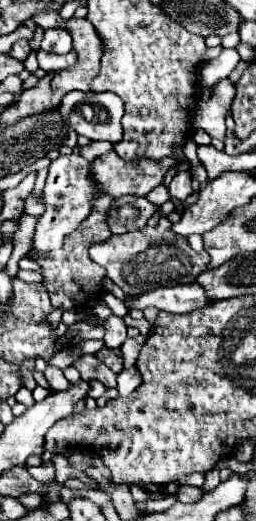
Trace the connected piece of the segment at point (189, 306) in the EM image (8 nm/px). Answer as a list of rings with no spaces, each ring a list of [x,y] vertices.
[[[195,283],[161,287],[151,293],[145,293],[145,295],[125,299],[127,309],[143,311],[147,307],[157,307],[157,309],[169,311],[169,313],[189,313],[195,309],[201,309],[207,303],[211,303],[211,301],[207,301],[203,289],[199,289],[199,285],[195,285]]]

